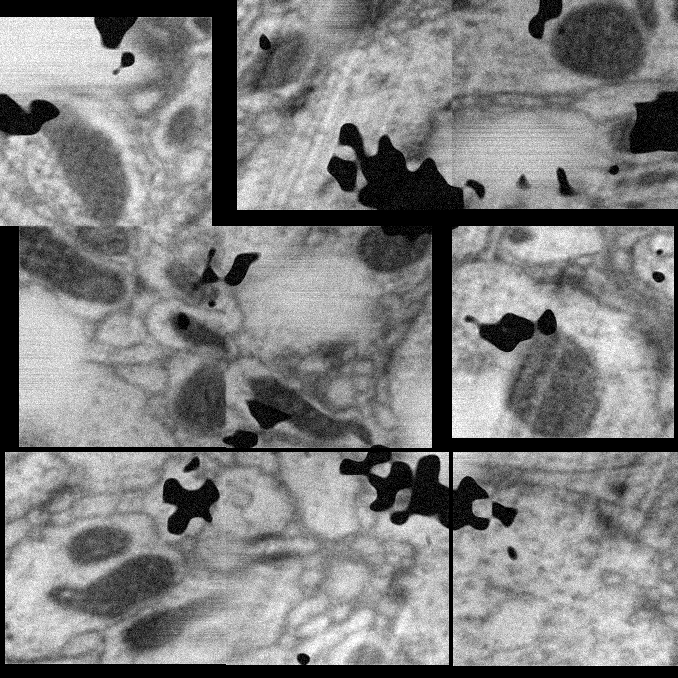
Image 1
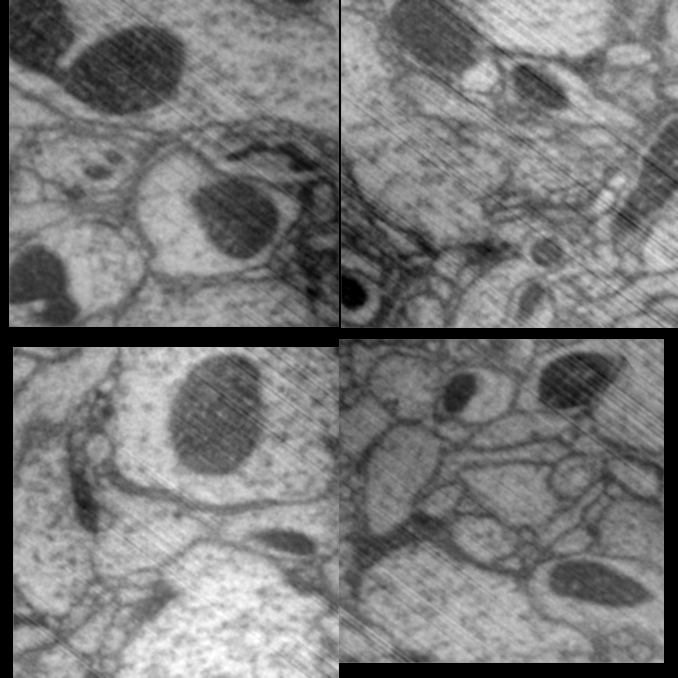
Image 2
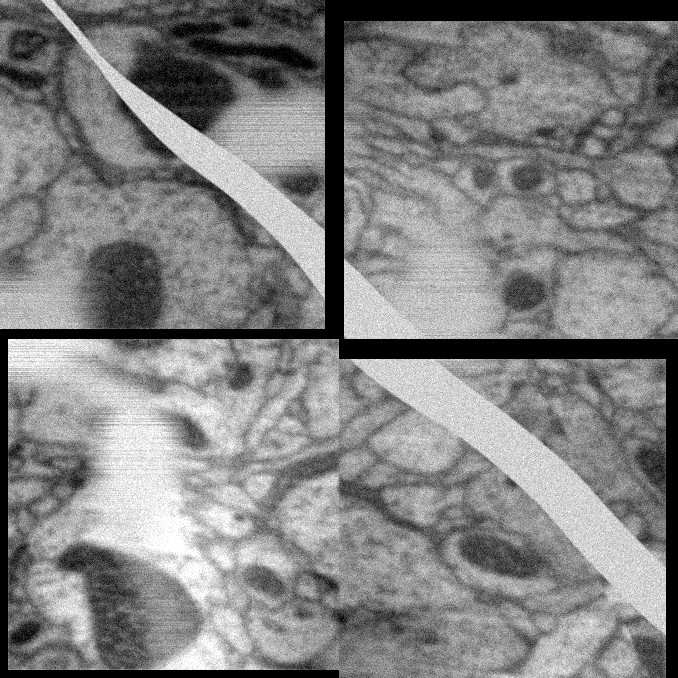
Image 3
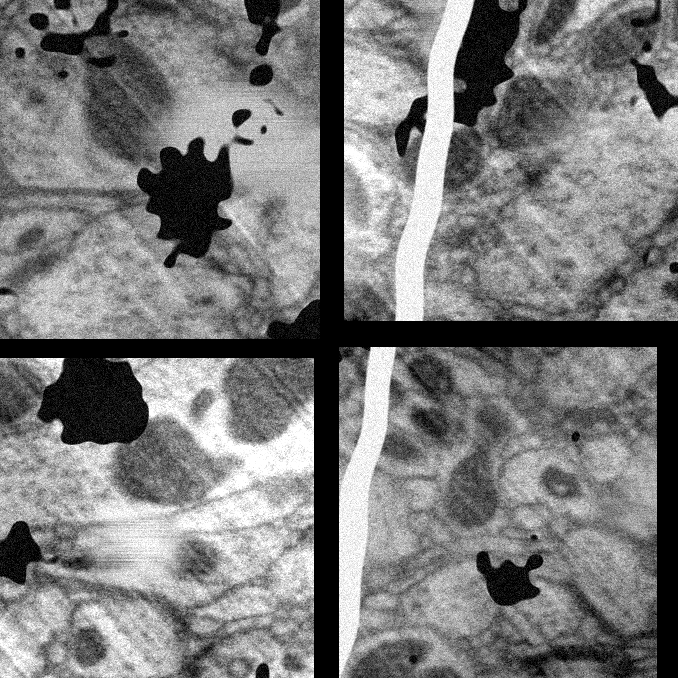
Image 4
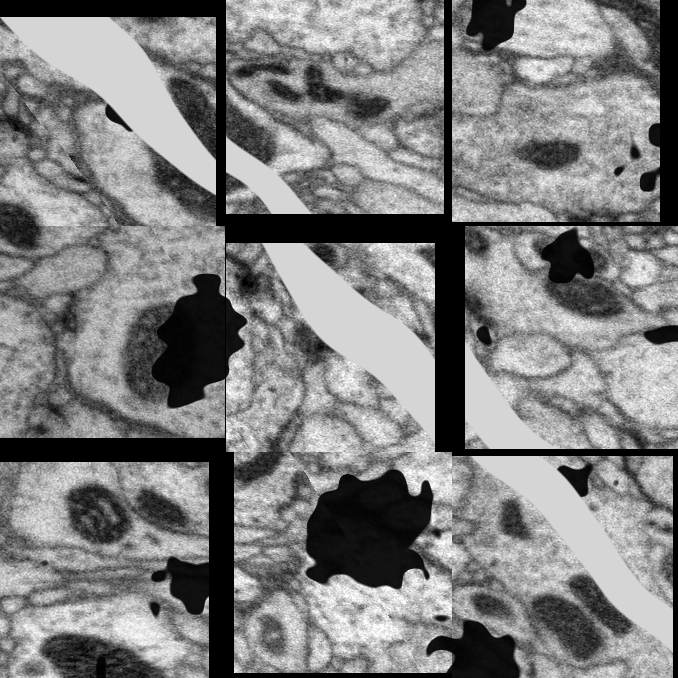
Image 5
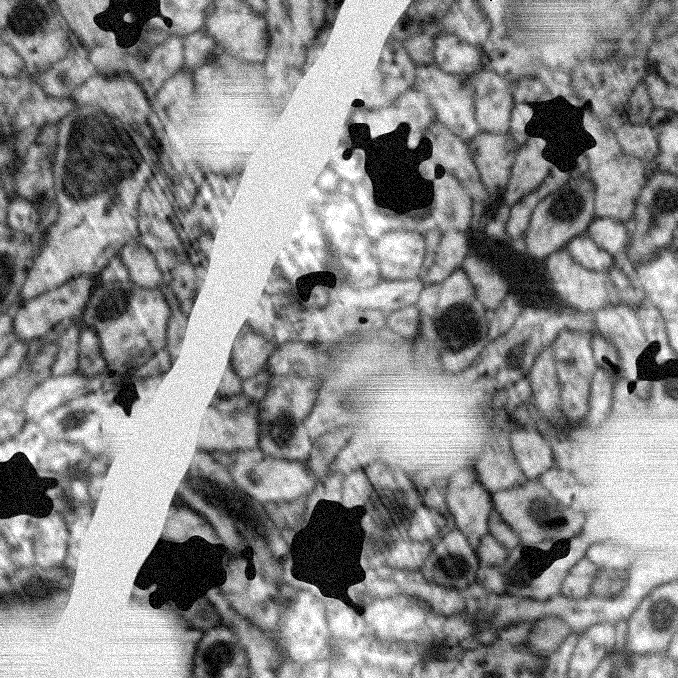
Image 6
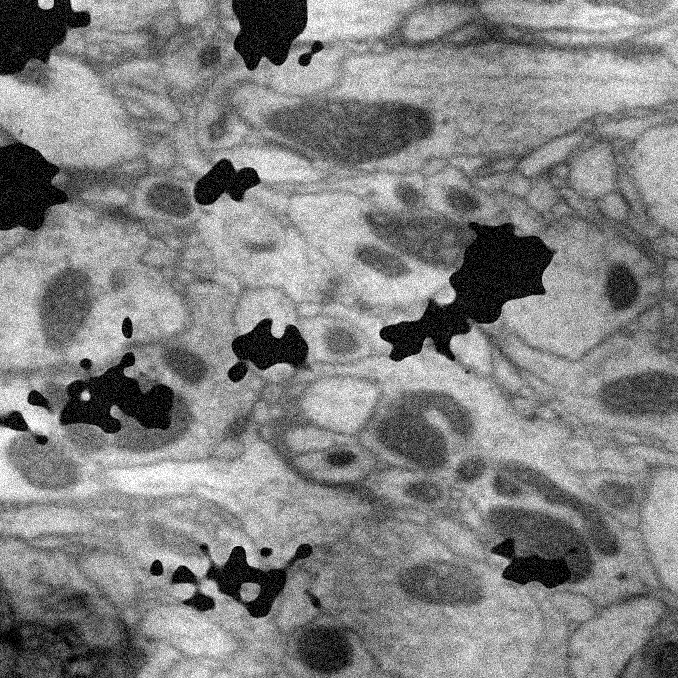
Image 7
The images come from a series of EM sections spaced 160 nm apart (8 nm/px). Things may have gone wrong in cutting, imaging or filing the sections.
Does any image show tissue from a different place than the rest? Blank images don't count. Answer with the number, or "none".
6

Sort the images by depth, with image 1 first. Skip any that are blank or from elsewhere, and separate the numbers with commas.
1, 4, 2, 3, 5, 7

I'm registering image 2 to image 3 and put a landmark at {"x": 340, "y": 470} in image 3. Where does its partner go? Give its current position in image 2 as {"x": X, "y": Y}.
{"x": 424, "y": 506}

